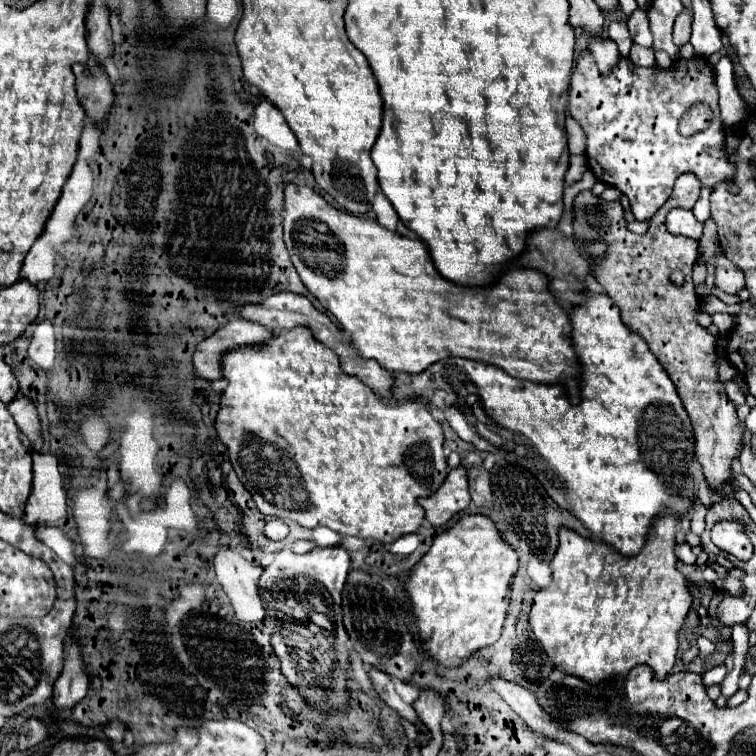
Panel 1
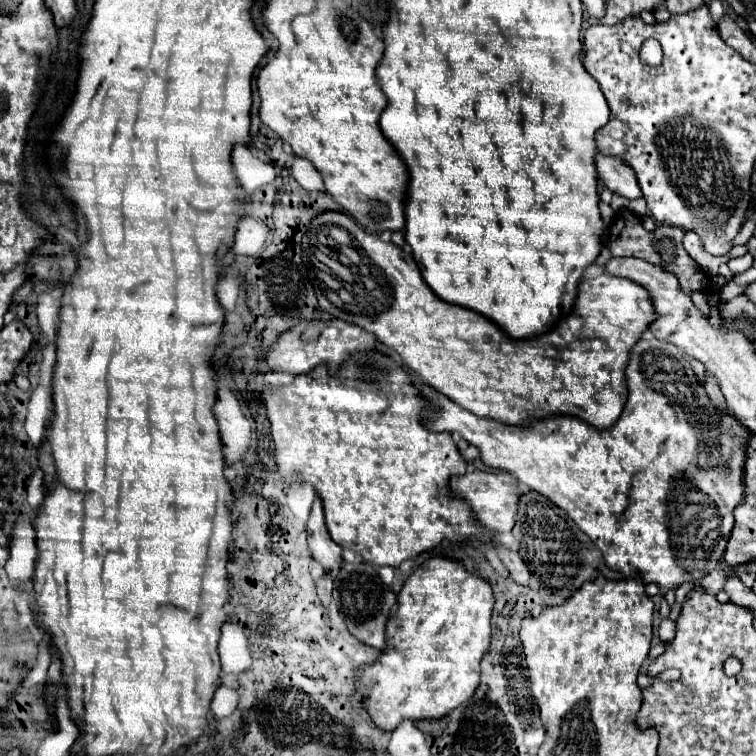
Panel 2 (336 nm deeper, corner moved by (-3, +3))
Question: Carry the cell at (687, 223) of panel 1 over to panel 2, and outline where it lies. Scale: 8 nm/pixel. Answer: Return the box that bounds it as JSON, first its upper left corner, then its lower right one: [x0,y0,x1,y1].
[596,155,642,199]

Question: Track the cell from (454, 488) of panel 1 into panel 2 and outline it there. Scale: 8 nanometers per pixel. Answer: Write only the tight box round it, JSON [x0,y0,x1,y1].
[450,471,522,533]

